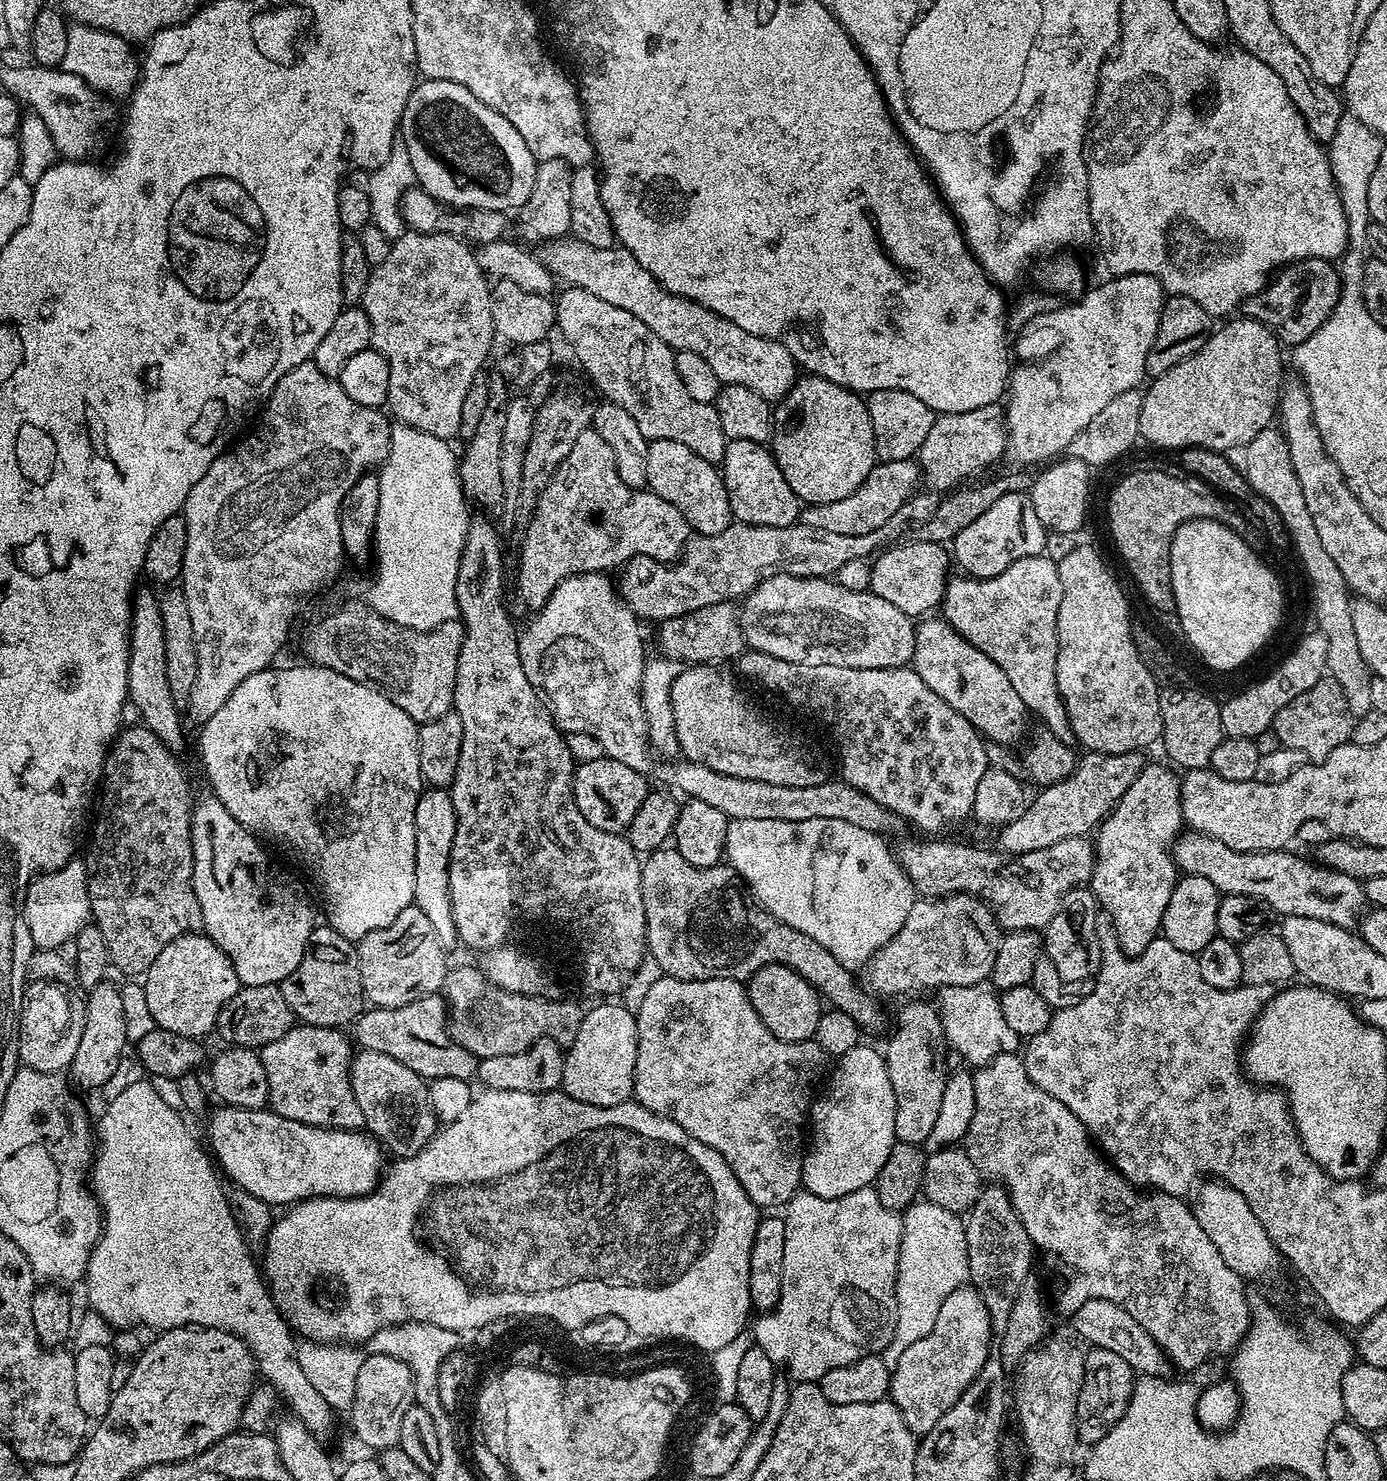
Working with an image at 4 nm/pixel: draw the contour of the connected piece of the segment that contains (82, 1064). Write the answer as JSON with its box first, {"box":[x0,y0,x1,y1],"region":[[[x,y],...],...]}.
{"box":[70,982,130,1088],"region":[[[110,982],[94,986],[84,1001],[84,1013],[86,1026],[82,1030],[82,1039],[78,1041],[78,1054],[74,1054],[72,1059],[70,1080],[75,1087],[77,1084],[80,1088],[100,1088],[110,1083],[112,1075],[119,1070],[120,1055],[128,1044],[130,1025],[126,1022],[123,991]]]}

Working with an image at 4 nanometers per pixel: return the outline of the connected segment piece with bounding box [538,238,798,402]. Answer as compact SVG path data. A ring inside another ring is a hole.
M575 238L545 240L539 247L539 260L542 266L546 266L546 270L550 270L553 278L557 281L565 280L563 283L573 288L590 290L590 294L602 298L602 302L610 302L610 306L630 310L630 314L634 314L634 318L646 322L646 326L650 326L650 330L654 330L654 334L658 334L658 338L662 338L662 342L666 342L676 352L689 352L698 354L698 358L703 358L710 366L710 370L714 370L714 374L718 374L721 385L746 386L746 390L754 390L754 394L758 394L766 401L779 402L796 384L798 365L784 344L766 338L758 338L754 334L748 333L747 330L734 326L734 322L714 314L706 306L666 290L656 281L654 274L650 274L650 270L643 268L638 262L638 258L634 258L634 254L630 254L630 250L619 246L611 248L586 246L586 242Z

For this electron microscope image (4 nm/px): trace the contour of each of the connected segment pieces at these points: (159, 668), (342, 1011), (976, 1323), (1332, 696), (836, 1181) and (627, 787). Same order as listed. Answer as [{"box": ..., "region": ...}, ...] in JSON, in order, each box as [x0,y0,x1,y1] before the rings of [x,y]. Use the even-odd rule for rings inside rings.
[{"box":[128,591,186,750],"region":[[[154,591],[135,593],[132,602],[132,625],[128,631],[128,698],[140,715],[139,723],[152,731],[162,744],[177,750],[184,744],[186,731],[181,720],[182,708],[172,697],[166,682],[166,644],[162,634],[162,610],[159,595]]]},{"box":[278,926,366,1029],"region":[[[327,926],[312,929],[302,962],[298,962],[298,967],[286,974],[278,986],[282,990],[282,998],[286,998],[286,1006],[290,1006],[293,1017],[300,1024],[343,1029],[344,1024],[351,1025],[366,1008],[356,944]]]},{"box":[890,1286,994,1434],"region":[[[965,1286],[949,1294],[938,1310],[934,1330],[926,1338],[918,1338],[914,1346],[906,1346],[902,1354],[895,1357],[890,1372],[890,1399],[898,1406],[906,1426],[917,1434],[929,1432],[958,1402],[958,1398],[974,1382],[982,1362],[990,1355],[994,1344],[990,1314],[980,1292],[973,1286]]]},{"box":[1271,678,1357,761],"region":[[[1325,678],[1310,686],[1306,694],[1298,694],[1294,702],[1282,706],[1274,718],[1271,731],[1278,734],[1281,745],[1285,748],[1302,750],[1309,761],[1325,760],[1338,746],[1349,743],[1352,738],[1352,728],[1357,722],[1350,710],[1350,702],[1346,694],[1342,694],[1342,686],[1331,678]]]},{"box":[800,1042,898,1198],"region":[[[861,1042],[854,1050],[846,1050],[846,1054],[839,1056],[832,1077],[831,1072],[827,1077],[828,1089],[824,1093],[821,1091],[812,1102],[810,1143],[804,1154],[800,1183],[803,1191],[818,1194],[818,1198],[842,1198],[846,1194],[854,1194],[854,1190],[875,1185],[882,1162],[890,1158],[890,1150],[898,1142],[894,1134],[894,1086],[890,1086],[888,1067],[884,1056],[867,1048],[866,1044]]]},{"box":[572,755,648,833],"region":[[[605,755],[597,761],[577,763],[572,773],[574,802],[590,826],[598,826],[598,830],[607,832],[623,833],[630,822],[634,822],[634,814],[638,814],[642,802],[648,797],[648,778],[645,773],[626,766],[626,762],[611,760]]]}]

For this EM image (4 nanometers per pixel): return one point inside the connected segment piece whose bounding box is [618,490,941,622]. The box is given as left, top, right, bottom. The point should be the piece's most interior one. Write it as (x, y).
(712, 570)

